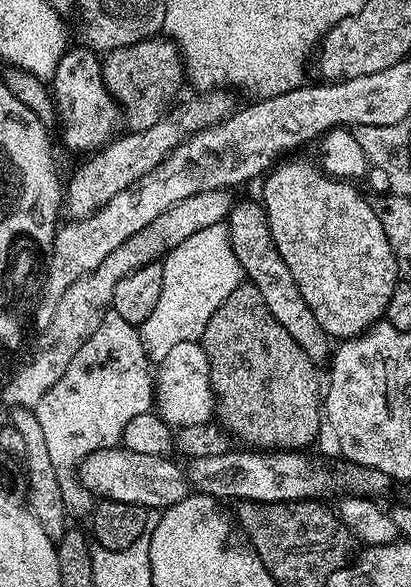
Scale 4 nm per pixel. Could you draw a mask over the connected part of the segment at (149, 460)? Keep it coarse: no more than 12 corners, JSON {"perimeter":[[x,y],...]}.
{"perimeter":[[103,448],[78,469],[97,498],[163,510],[190,495],[168,456]]}

